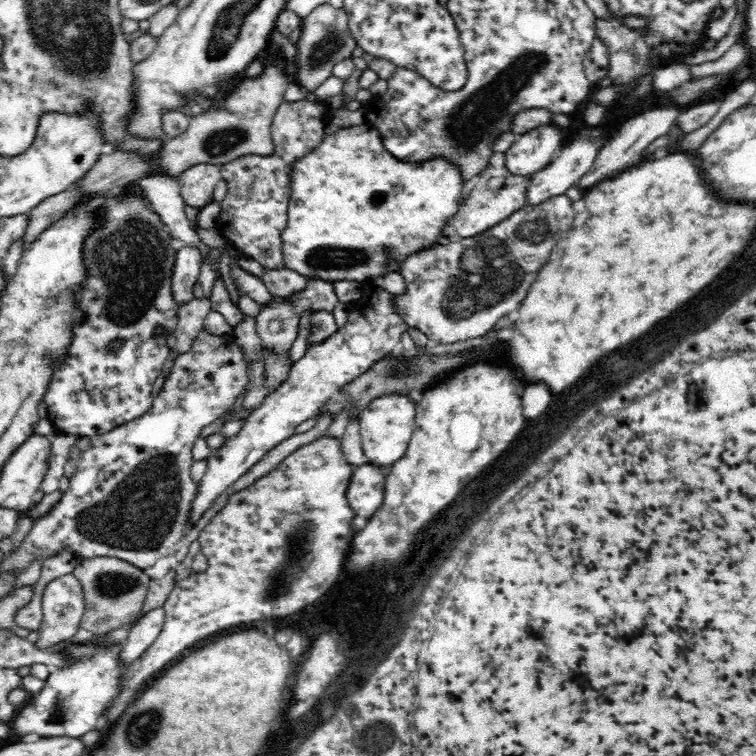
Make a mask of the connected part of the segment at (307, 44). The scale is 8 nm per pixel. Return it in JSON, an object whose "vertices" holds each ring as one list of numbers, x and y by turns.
{"vertices":[[321,4,303,18,300,28,301,35,295,44,298,49,297,73,290,76,292,81,314,93,324,80,333,75,332,69,335,64,353,59,352,53,356,50,357,44,350,33,348,13,344,11,344,7,336,8,331,4]]}

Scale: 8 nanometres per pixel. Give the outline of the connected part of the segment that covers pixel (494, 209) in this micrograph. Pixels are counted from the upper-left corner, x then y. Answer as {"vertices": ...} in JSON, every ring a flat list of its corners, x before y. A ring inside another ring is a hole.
{"vertices":[[488,164,488,166,476,176,476,180,465,190,467,194,464,200,462,200,458,212,454,214,454,218,450,218,450,220,444,224,442,236,445,236,445,241,476,236,488,230,488,228,496,226,498,222,506,220,508,216,512,216,514,212,518,212,520,208,527,204,528,180,529,176,513,175,505,166,495,168],[498,176,504,176,505,183,499,190,492,190,492,188,488,187,488,180,490,180,490,178,498,178]]}

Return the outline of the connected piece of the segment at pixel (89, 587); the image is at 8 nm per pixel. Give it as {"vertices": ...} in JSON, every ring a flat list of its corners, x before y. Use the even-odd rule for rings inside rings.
{"vertices":[[98,556,78,559,73,573,82,583,84,593,84,614,80,620,80,628,90,630,98,636,104,635,134,621,142,611,151,578,141,568,119,558]]}

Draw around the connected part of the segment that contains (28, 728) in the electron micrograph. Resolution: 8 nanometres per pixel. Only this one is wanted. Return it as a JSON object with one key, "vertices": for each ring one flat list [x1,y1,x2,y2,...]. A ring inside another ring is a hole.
{"vertices":[[90,643,89,645,74,645,72,647,64,647,61,651,67,656,73,658,66,663,64,668,59,672,54,672,44,681,41,691,35,694,34,700,30,704,22,707,22,711,16,715,15,720,11,722,17,738,26,736,26,734,39,734,40,737,68,736,80,737,86,732,95,730,98,726,98,718,106,712,108,704,112,702,112,698,118,696,120,690,120,678,124,674,128,664,124,665,120,661,120,645,109,645,107,647,98,647]]}

